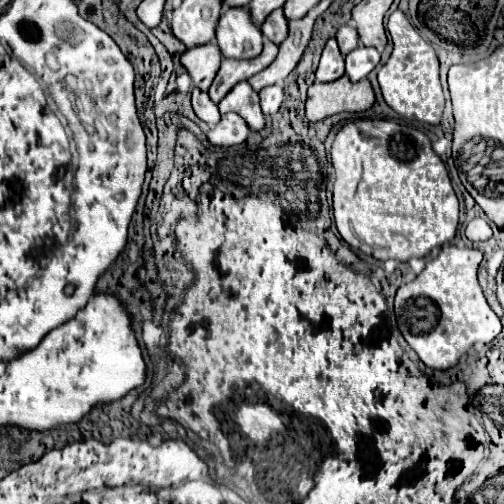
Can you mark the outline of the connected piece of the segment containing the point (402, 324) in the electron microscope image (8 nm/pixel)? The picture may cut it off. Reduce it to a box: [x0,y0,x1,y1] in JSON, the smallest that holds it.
[396,246,502,370]

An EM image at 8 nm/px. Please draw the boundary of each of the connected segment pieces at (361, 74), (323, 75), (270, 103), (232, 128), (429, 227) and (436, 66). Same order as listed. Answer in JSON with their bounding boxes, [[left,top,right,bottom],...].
[[346,46,380,82],[316,38,344,82],[260,84,284,116],[206,114,250,148],[330,120,458,262],[378,10,444,124]]

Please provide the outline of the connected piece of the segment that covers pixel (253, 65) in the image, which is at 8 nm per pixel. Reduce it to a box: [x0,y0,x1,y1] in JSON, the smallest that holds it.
[208,42,278,104]

